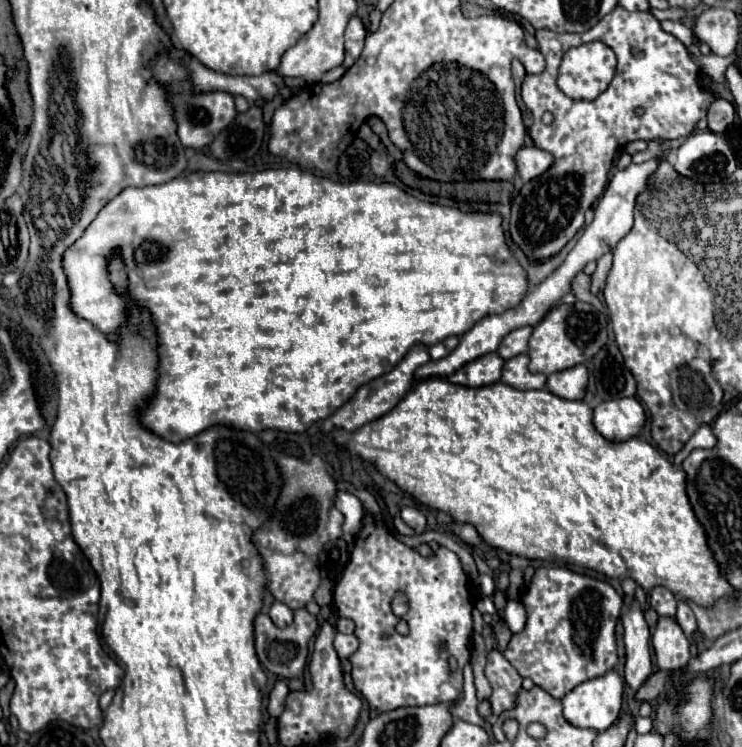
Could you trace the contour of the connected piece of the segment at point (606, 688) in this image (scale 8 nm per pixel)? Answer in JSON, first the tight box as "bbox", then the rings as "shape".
{"bbox":[563,671,623,731],"shape":[[[607,671],[601,677],[583,681],[581,685],[577,685],[573,691],[569,691],[563,699],[563,717],[579,727],[579,729],[595,729],[595,731],[605,731],[607,727],[611,727],[621,711],[621,695],[623,695],[623,681],[615,671]]]}

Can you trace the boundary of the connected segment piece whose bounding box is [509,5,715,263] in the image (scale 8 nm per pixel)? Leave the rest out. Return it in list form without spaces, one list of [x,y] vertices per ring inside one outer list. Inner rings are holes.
[[[617,5],[587,33],[557,35],[549,29],[541,29],[535,37],[547,67],[541,75],[527,75],[521,95],[535,117],[531,139],[539,149],[549,151],[555,161],[543,175],[527,181],[513,199],[509,235],[531,263],[541,263],[555,257],[583,227],[585,211],[605,191],[613,159],[627,143],[637,139],[677,139],[693,133],[697,121],[705,119],[715,95],[697,85],[697,65],[689,57],[687,47],[663,31],[649,11],[631,13]],[[589,41],[601,41],[615,51],[617,71],[597,99],[575,101],[557,87],[557,71],[569,49]],[[637,109],[643,109],[643,115],[637,115]],[[545,111],[555,115],[551,125],[541,121]]]

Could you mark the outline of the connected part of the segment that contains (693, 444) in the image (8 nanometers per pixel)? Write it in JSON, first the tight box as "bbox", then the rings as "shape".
{"bbox":[675,425,717,463],"shape":[[[701,425],[701,427],[695,431],[695,435],[687,441],[687,445],[683,447],[683,451],[675,455],[675,463],[681,463],[693,449],[711,449],[715,443],[717,443],[717,439],[715,439],[711,427],[709,427],[709,425]]]}

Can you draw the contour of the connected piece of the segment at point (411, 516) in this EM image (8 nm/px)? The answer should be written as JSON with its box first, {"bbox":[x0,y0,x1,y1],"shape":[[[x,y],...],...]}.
{"bbox":[401,507,427,533],"shape":[[[405,507],[405,509],[401,511],[401,519],[403,519],[409,527],[413,527],[415,533],[423,533],[425,527],[427,527],[425,515],[423,515],[421,511],[417,511],[415,507]]]}

